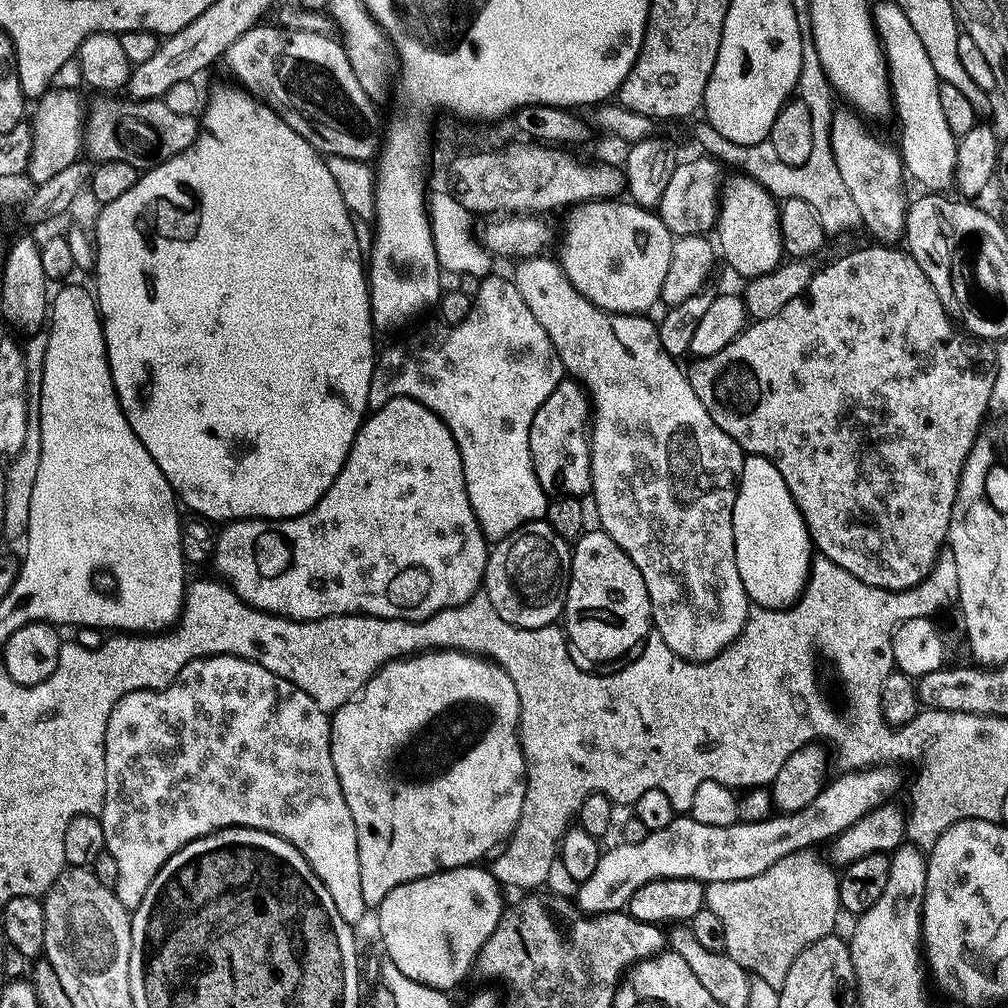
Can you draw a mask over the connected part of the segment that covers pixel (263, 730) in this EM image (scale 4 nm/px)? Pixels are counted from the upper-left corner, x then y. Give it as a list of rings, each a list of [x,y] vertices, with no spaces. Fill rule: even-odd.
[[[211,656],[209,660],[194,660],[186,666],[186,670],[182,670],[182,674],[170,687],[160,692],[131,692],[123,696],[114,714],[110,714],[110,726],[106,730],[106,802],[102,819],[106,830],[107,852],[118,862],[118,886],[114,891],[118,902],[122,902],[128,912],[136,912],[138,906],[142,906],[142,898],[146,898],[146,890],[150,890],[154,878],[158,878],[162,866],[166,866],[166,862],[170,862],[170,858],[181,852],[186,845],[226,828],[253,828],[290,842],[305,856],[314,874],[318,874],[326,890],[330,890],[330,898],[334,898],[334,906],[338,906],[338,914],[342,914],[346,923],[359,926],[370,916],[366,898],[362,898],[358,830],[354,826],[354,814],[350,814],[350,806],[346,806],[346,798],[338,782],[338,770],[334,770],[332,720],[329,713],[322,711],[314,698],[310,698],[310,694],[286,682],[286,678],[278,678],[278,674],[270,674],[270,670],[238,656]]]

